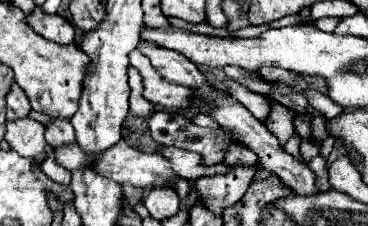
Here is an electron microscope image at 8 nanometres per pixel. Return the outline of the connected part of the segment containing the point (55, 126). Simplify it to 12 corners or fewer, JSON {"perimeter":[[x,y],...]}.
{"perimeter":[[52,119],[44,137],[50,147],[74,141],[68,119]]}

